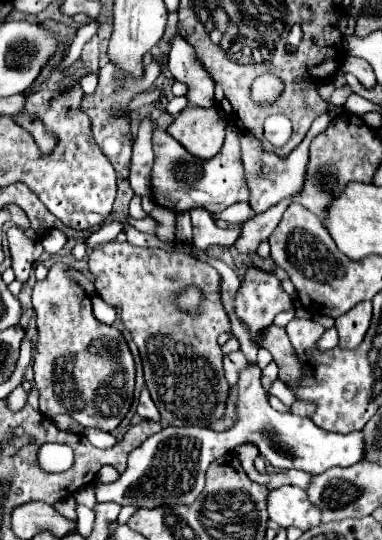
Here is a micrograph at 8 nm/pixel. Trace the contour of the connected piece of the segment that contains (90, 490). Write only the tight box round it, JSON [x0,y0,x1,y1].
[74,485,96,507]

